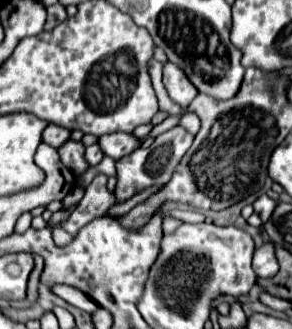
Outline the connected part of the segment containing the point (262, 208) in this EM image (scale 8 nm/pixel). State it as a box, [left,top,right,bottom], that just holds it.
[253,195,275,223]

